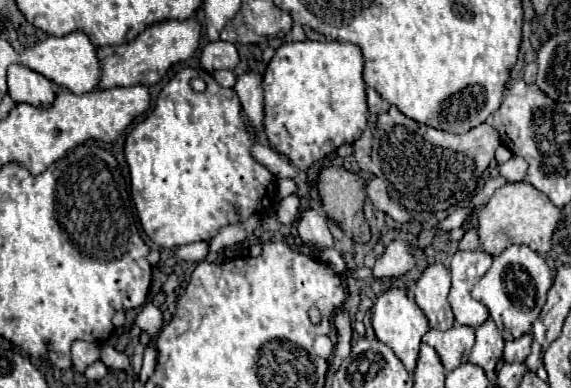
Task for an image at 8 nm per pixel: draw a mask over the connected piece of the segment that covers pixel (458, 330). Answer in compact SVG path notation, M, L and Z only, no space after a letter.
M454 324L450 330L430 330L424 334L422 342L430 344L442 358L444 368L450 372L462 362L466 362L474 346L474 328Z

